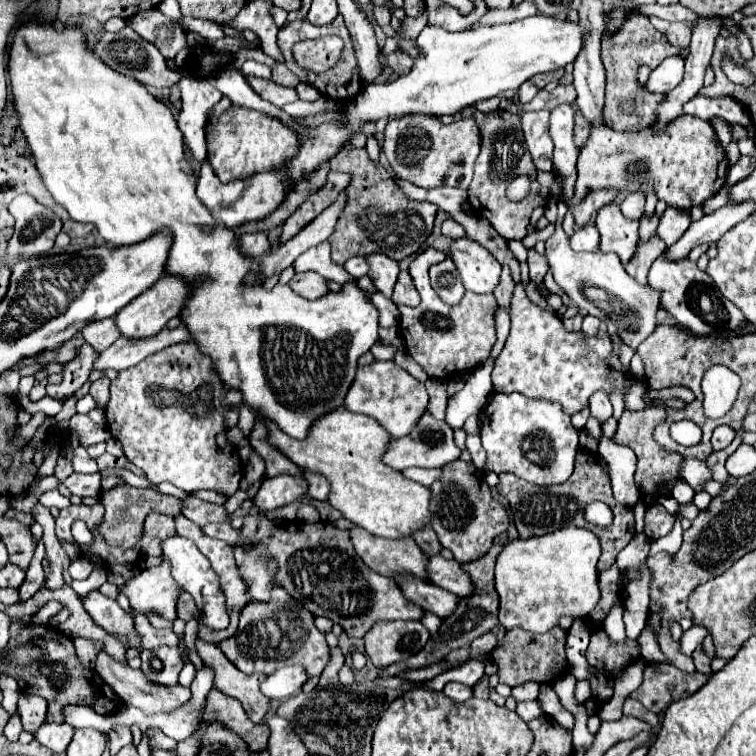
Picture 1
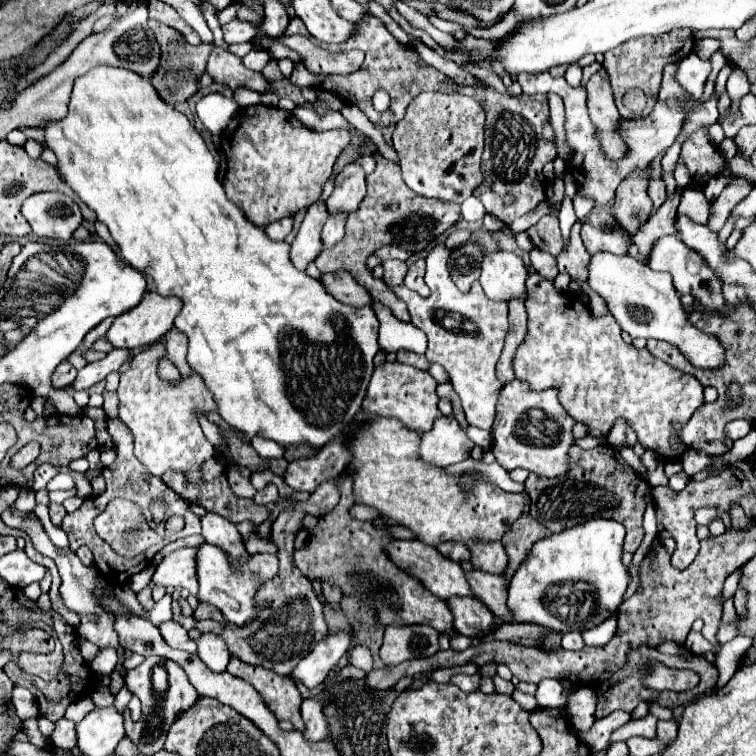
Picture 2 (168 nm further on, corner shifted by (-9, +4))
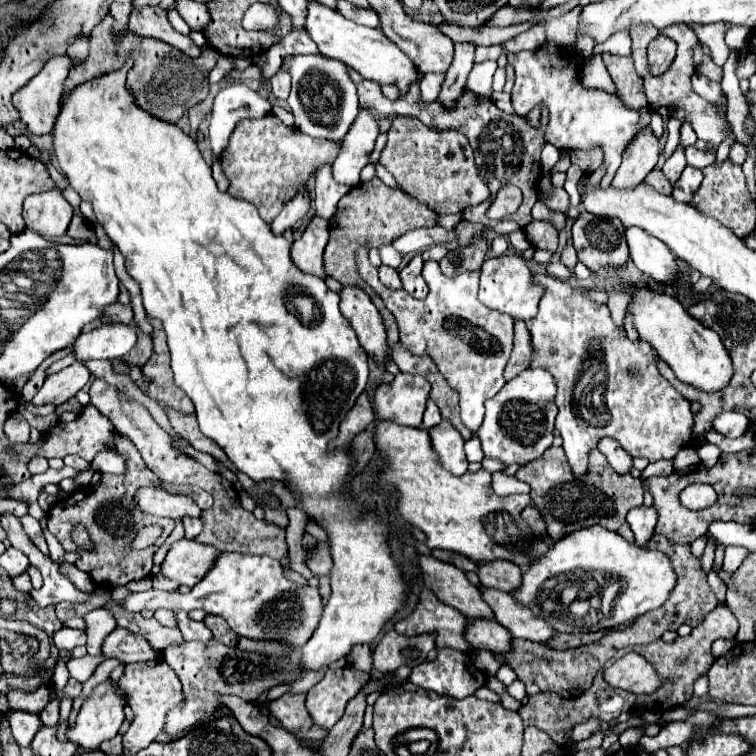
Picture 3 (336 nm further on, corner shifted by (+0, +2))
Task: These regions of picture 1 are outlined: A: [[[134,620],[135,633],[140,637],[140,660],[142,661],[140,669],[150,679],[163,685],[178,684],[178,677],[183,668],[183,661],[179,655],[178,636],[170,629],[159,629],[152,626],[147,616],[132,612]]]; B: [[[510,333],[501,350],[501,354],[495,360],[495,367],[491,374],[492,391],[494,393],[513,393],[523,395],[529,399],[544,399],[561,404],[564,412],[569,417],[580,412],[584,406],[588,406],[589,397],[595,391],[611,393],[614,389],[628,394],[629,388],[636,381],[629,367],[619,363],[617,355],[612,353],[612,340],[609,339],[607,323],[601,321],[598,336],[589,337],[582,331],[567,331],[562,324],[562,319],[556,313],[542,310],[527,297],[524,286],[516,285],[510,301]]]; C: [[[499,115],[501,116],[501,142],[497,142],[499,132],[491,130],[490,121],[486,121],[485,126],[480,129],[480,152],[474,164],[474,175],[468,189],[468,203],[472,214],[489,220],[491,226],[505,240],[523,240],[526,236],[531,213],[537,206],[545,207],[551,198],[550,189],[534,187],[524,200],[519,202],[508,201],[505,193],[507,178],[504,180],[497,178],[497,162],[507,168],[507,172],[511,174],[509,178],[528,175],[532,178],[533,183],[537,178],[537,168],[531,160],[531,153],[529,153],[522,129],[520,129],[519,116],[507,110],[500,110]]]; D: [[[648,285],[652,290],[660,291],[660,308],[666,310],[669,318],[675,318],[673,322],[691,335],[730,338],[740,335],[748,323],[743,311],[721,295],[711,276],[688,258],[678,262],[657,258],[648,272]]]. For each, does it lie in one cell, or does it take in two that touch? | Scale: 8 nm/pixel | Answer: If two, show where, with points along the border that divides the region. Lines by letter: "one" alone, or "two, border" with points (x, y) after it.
A: two, border (177, 646), (163, 644), (153, 649), (142, 649)
B: one
C: one
D: one

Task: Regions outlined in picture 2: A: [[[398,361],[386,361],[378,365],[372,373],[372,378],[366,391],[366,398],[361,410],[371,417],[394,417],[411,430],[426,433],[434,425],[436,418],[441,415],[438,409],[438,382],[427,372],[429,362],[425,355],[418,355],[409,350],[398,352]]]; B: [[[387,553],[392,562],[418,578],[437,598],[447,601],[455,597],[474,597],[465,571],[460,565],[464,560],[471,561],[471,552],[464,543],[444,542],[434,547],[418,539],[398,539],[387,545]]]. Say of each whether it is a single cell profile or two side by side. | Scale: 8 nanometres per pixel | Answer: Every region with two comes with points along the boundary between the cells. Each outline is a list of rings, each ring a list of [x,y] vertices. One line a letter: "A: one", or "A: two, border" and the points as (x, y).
A: two, border (399, 362), (413, 366), (426, 369)
B: two, border (435, 548), (444, 556), (459, 563)

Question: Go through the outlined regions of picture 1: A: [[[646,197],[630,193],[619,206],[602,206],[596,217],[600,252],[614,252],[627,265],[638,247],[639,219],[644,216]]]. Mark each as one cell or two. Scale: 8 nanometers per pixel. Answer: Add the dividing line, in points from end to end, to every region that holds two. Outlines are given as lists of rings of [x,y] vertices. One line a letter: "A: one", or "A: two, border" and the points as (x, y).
A: two, border (620, 206), (620, 212), (624, 217), (638, 221)

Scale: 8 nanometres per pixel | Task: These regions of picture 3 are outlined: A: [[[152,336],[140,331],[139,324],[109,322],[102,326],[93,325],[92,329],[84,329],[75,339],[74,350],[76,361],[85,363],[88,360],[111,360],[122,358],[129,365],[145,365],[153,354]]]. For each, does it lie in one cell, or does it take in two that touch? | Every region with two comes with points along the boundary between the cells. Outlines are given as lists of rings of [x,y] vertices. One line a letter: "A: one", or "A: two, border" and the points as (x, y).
A: two, border (139, 330), (136, 342), (121, 357)

